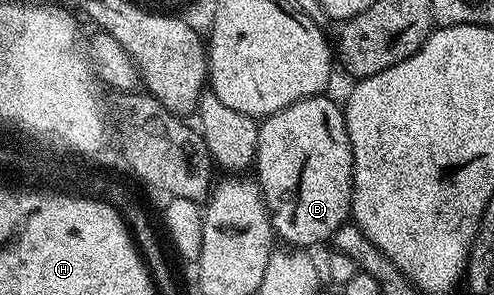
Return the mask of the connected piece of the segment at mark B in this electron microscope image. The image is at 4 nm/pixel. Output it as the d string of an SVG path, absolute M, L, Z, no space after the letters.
M329 96L303 97L287 109L274 113L259 124L259 145L256 158L256 180L262 188L262 200L270 213L275 234L282 237L287 246L308 247L321 241L329 242L336 230L347 224L350 212L350 196L354 190L354 160L352 143L348 139L346 114L343 106L329 101Z

